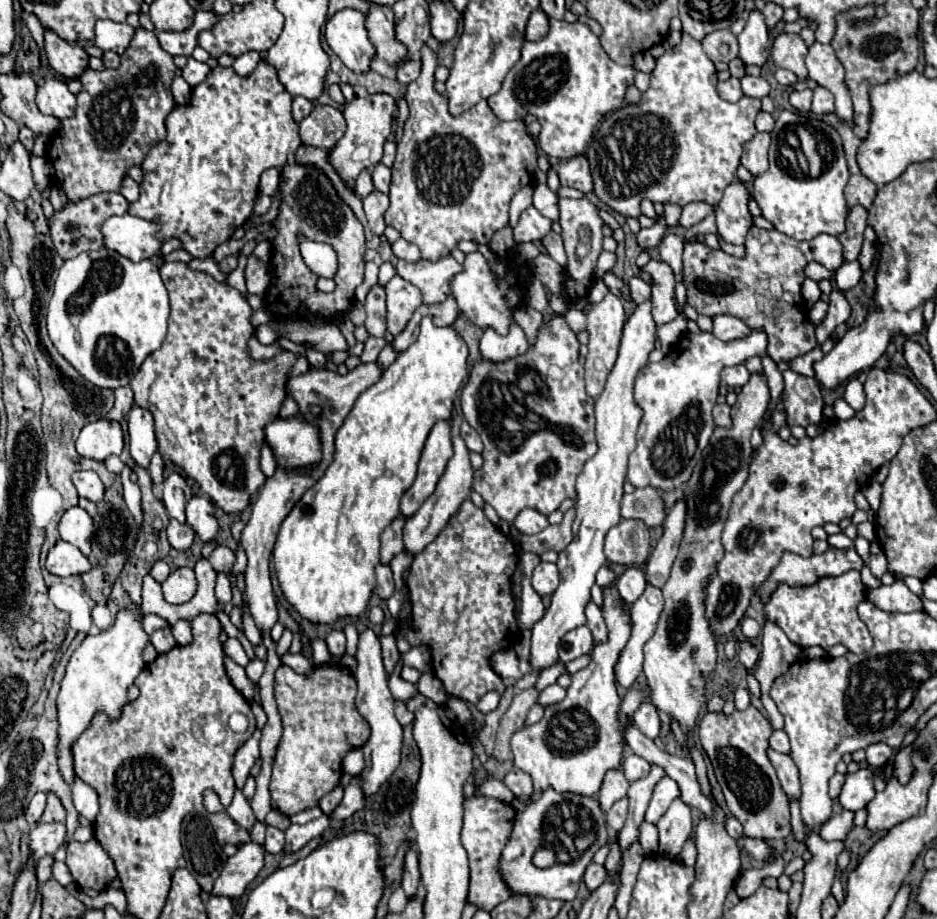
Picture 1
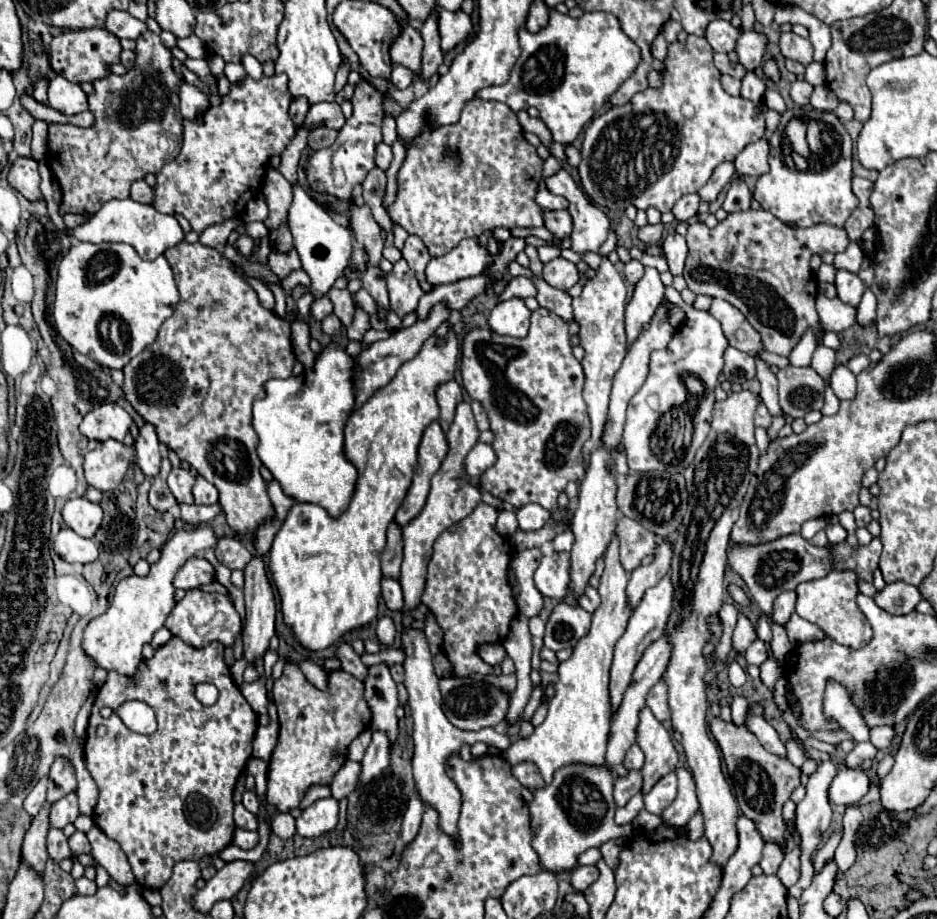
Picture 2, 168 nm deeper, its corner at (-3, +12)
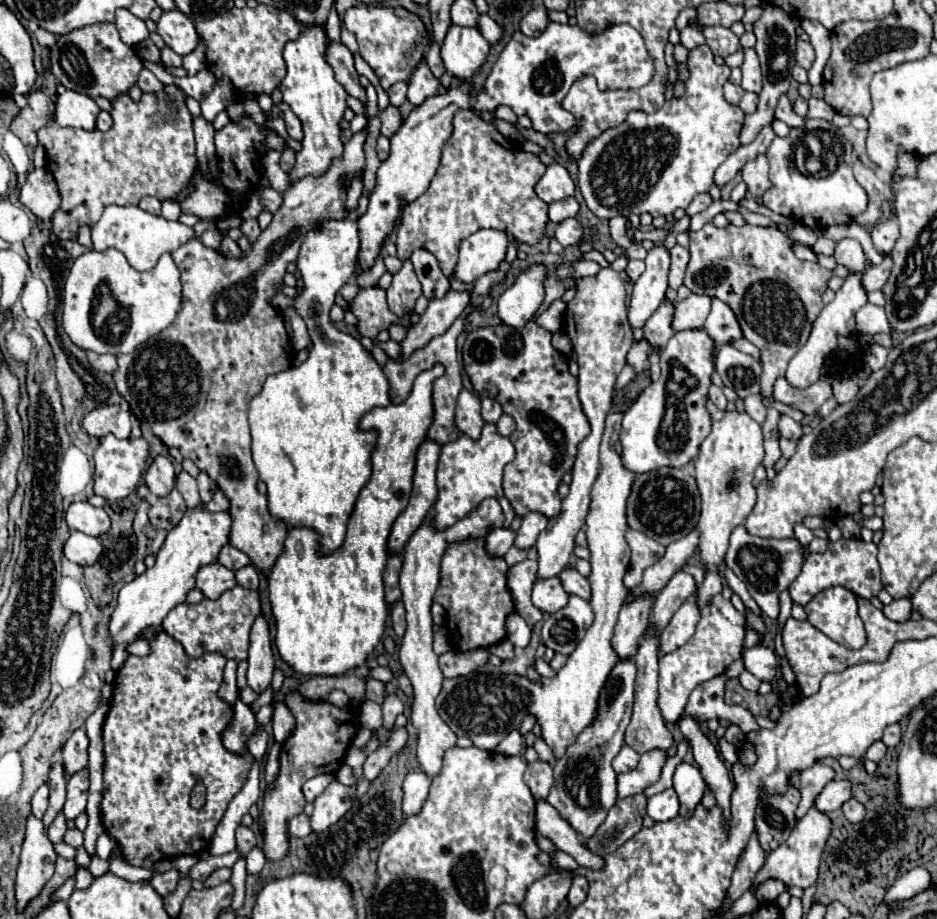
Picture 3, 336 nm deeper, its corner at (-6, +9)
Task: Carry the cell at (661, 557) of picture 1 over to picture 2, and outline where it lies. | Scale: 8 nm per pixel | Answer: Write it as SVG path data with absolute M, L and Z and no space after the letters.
M663 540L655 548L653 562L649 566L639 566L633 570L629 586L627 586L631 608L635 608L639 604L639 600L643 598L647 588L655 586L667 574L669 564L671 564L671 556L673 556L673 544L669 540Z

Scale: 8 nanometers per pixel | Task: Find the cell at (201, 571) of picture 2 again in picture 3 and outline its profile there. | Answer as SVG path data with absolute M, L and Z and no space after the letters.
M212 563L206 565L198 571L196 577L196 587L208 597L208 599L218 599L224 591L232 589L236 585L236 577L234 571L226 569L220 563Z

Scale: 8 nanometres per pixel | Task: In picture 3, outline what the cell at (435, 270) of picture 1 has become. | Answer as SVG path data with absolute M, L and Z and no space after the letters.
M482 229L464 239L460 245L460 261L454 271L456 279L464 283L474 283L488 271L498 269L512 241L514 237L498 229Z

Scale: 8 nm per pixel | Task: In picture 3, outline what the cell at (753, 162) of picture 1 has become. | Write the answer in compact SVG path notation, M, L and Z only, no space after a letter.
M758 155L754 161L748 161L742 167L742 179L748 185L748 193L754 197L762 197L766 189L770 189L770 179L768 179L768 159L766 155Z

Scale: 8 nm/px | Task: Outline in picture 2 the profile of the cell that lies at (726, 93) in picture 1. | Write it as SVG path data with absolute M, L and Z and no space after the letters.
M723 74L723 76L721 76L721 84L723 84L723 90L725 90L727 94L739 96L739 92L741 92L741 80L739 80L739 78L733 78L733 76Z

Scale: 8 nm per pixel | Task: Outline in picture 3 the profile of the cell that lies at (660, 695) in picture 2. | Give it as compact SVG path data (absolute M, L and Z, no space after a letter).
M720 593L710 599L710 603L702 609L702 619L694 637L678 647L672 653L660 657L660 711L666 723L676 723L680 719L684 705L688 701L690 691L706 679L712 679L728 669L742 655L742 641L746 635L746 619L740 611L734 609L730 599L724 599Z

